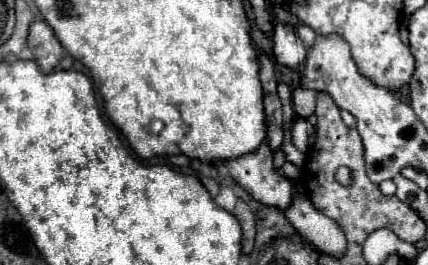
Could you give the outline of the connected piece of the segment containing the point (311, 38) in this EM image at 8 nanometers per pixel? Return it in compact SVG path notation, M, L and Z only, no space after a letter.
M304 23L298 27L298 37L302 39L302 43L304 43L306 49L314 47L314 43L316 43L316 35L314 35L314 31L312 31L308 25L304 25Z

